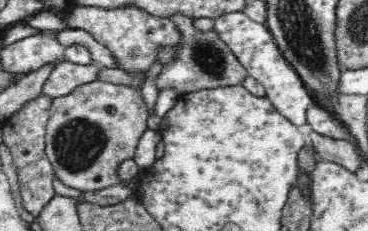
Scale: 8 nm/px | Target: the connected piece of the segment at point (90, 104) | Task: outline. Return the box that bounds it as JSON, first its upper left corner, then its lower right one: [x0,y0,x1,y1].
[46,80,149,192]

